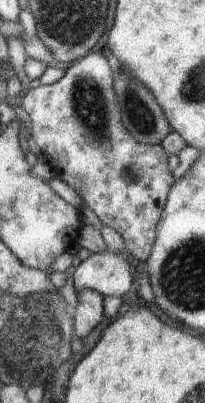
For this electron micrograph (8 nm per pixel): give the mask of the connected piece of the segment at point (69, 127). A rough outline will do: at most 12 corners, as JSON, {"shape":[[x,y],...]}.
{"shape":[[93,52],[21,111],[44,160],[144,265],[175,178]]}

